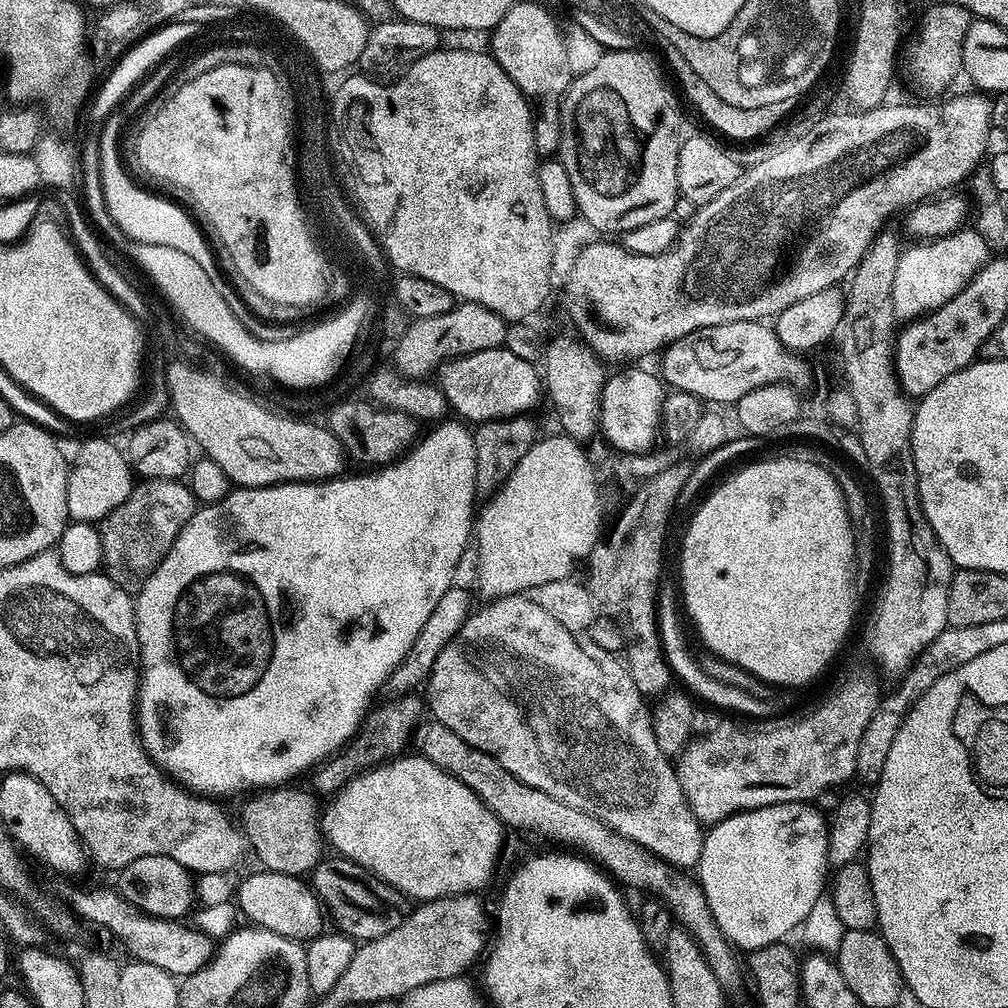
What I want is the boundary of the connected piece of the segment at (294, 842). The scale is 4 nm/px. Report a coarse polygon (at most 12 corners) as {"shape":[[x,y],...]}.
{"shape":[[256,790],[240,808],[247,847],[270,872],[320,863],[317,797]]}

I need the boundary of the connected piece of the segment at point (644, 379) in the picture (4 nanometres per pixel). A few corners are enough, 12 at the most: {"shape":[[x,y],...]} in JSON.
{"shape":[[642,368],[605,379],[598,424],[615,451],[653,447],[665,395]]}

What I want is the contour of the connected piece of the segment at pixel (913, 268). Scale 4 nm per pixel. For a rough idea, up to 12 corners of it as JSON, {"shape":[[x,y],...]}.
{"shape":[[964,226],[916,242],[894,274],[897,317],[941,308],[990,259]]}

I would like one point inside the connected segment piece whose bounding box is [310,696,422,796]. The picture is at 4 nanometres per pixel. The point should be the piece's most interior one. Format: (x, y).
(383, 735)

